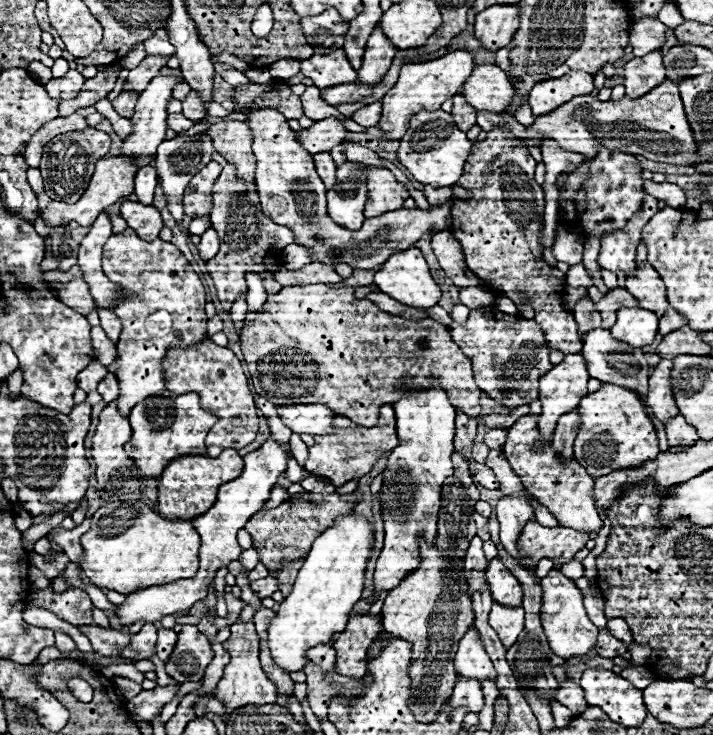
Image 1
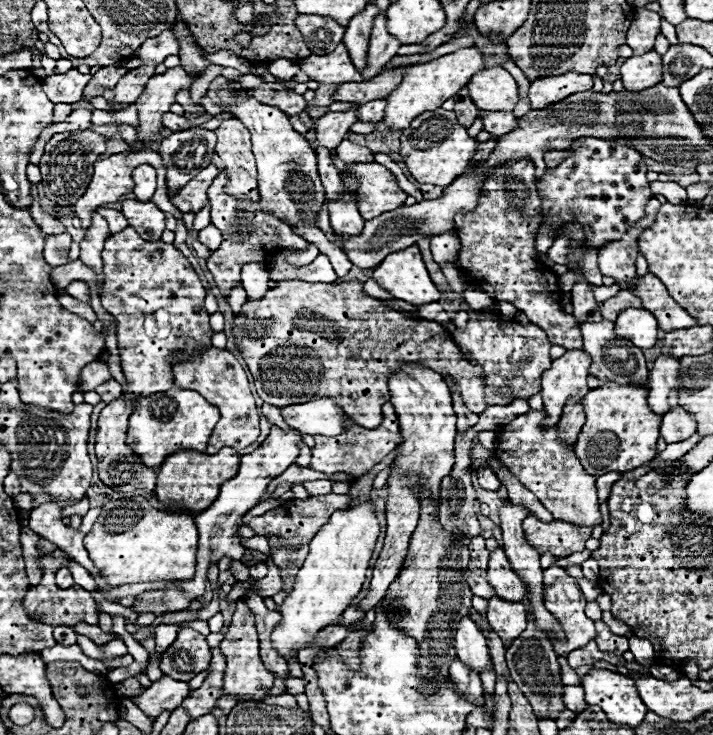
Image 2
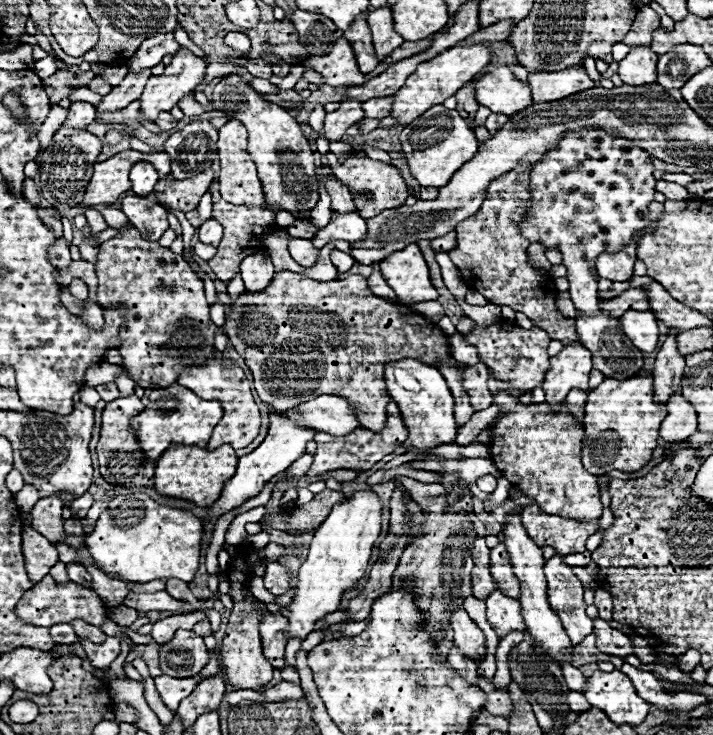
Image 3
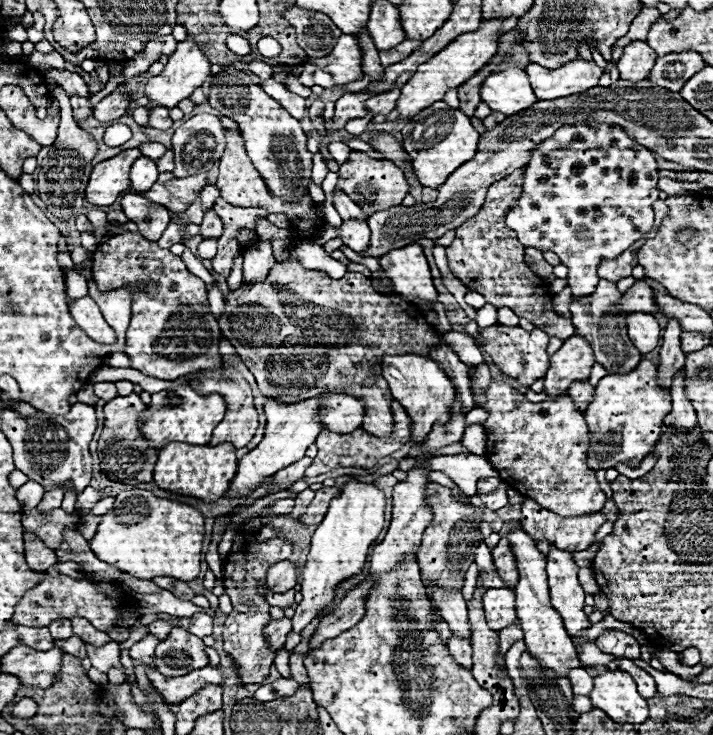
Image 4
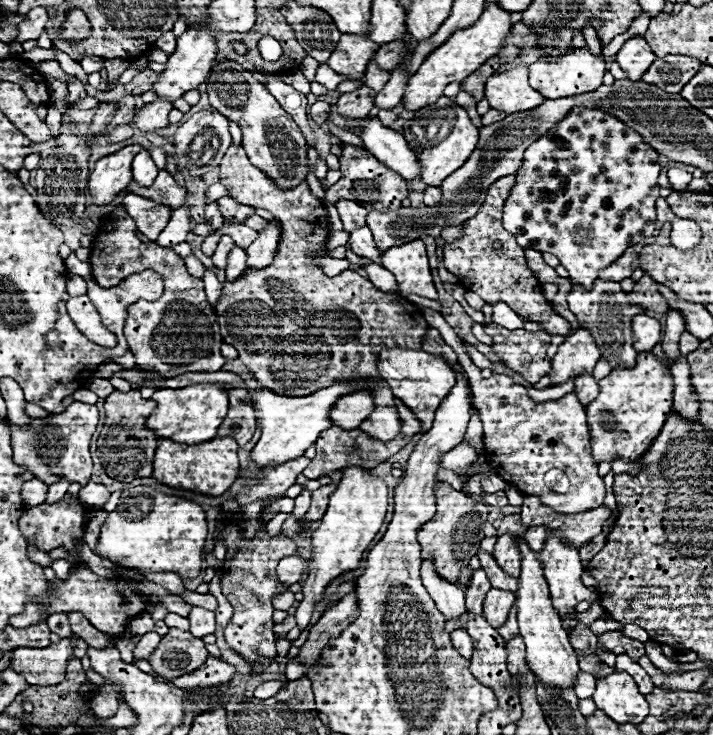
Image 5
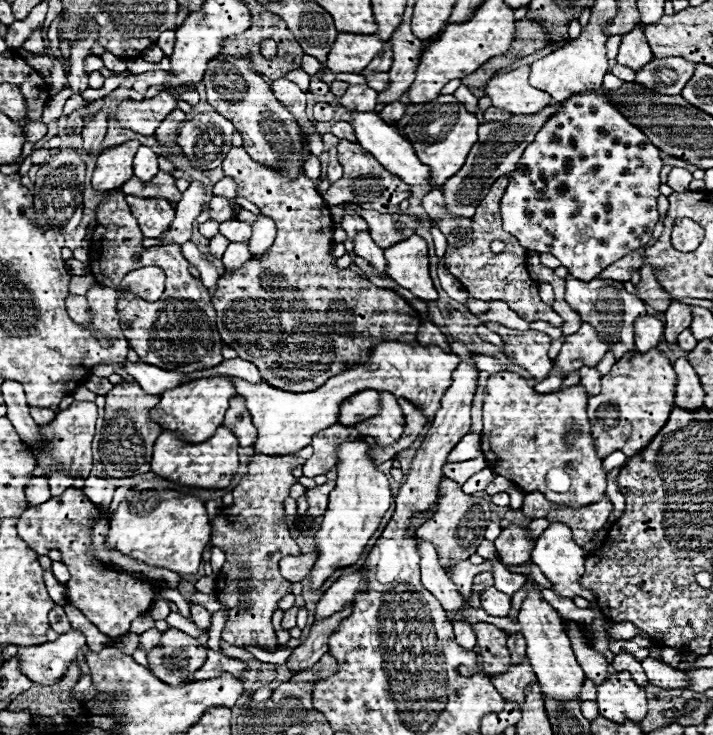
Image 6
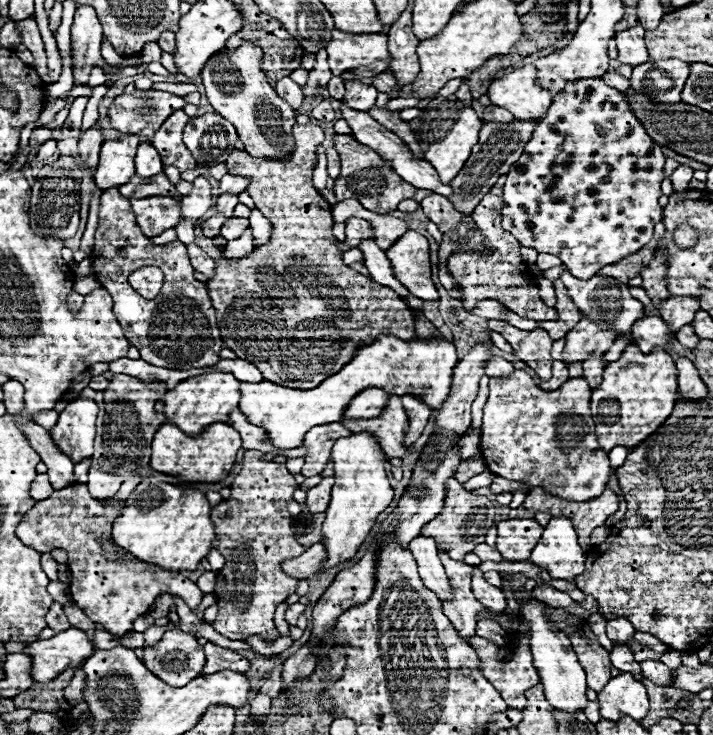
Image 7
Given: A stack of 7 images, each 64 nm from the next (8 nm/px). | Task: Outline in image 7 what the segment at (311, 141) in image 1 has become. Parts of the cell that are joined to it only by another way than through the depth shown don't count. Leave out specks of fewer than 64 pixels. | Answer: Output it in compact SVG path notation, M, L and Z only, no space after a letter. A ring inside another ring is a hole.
M348 80L344 82L346 86L346 96L344 96L344 102L350 106L350 108L356 108L356 110L362 110L362 112L368 112L368 108L372 108L372 104L376 102L376 88L372 84L362 84L362 82L354 82L354 80Z

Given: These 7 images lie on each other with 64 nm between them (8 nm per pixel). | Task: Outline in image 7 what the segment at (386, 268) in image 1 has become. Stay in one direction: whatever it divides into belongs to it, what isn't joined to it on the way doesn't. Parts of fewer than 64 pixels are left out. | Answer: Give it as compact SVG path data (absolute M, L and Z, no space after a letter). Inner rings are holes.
M408 230L386 252L388 258L392 260L392 270L396 278L416 298L438 300L438 290L432 282L430 272L430 248L428 240L422 234Z

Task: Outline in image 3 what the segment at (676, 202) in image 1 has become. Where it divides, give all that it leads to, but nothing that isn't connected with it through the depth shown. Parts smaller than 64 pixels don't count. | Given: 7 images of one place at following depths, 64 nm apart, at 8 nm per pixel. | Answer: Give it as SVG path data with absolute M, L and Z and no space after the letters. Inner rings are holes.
M658 180L656 190L662 192L668 200L688 200L690 198L686 186L680 186L680 184L674 184L674 182L666 182L666 180Z

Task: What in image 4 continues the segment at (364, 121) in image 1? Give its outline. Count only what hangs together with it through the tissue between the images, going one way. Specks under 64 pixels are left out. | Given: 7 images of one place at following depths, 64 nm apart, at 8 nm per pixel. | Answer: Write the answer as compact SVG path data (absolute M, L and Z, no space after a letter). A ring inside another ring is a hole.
M396 86L396 88L392 88L392 90L388 90L388 92L380 92L380 94L372 96L372 98L368 100L366 108L368 108L370 112L374 112L374 114L388 114L390 110L394 110L398 98L400 98L400 88Z

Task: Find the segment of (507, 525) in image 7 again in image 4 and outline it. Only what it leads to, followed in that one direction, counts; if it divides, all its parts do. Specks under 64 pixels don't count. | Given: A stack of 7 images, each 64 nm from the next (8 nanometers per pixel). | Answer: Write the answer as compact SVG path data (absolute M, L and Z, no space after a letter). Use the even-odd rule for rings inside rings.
M500 538L498 546L492 550L492 556L494 556L494 564L498 568L500 578L508 582L510 588L514 588L518 580L518 568L516 568L516 556L512 554L512 548L506 538Z

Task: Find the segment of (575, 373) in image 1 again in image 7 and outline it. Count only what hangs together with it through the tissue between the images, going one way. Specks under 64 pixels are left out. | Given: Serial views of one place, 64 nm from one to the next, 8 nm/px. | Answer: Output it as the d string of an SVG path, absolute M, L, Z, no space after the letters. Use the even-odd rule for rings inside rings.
M582 316L574 330L568 332L568 346L564 346L564 362L582 362L588 354L604 354L616 340L614 330L602 330L602 324L594 322L590 316Z

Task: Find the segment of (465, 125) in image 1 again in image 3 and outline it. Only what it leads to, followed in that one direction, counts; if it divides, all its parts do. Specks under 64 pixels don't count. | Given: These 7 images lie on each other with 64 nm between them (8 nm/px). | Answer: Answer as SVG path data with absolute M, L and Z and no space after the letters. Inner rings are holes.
M476 80L468 82L464 88L460 88L460 90L456 92L456 98L458 98L458 108L456 108L456 110L458 110L460 116L464 116L468 122L474 120L474 114L476 114L476 110L478 110L474 82L476 82Z

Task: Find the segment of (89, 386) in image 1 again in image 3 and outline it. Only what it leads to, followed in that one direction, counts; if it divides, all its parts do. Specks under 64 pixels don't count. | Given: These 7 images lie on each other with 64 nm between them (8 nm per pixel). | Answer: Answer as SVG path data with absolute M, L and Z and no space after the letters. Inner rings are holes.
M102 362L102 364L94 364L88 374L84 376L84 386L100 386L100 384L108 384L108 382L114 382L118 376L130 376L122 366L116 366L116 364L108 364L108 362Z

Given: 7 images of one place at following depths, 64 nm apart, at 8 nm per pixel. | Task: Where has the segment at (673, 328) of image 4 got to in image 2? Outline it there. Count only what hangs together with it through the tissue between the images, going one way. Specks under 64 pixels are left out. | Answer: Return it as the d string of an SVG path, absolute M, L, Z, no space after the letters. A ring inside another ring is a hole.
M660 354L650 372L650 396L648 402L656 414L664 414L670 406L678 404L678 376L680 360L668 354Z

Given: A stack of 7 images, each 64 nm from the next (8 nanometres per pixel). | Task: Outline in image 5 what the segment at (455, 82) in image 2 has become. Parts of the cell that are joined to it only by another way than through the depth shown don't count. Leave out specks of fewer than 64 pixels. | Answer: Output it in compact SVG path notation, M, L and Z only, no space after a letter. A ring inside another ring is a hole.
M494 2L488 4L484 8L484 12L480 14L480 18L472 26L462 28L462 30L454 30L452 36L444 44L440 44L432 54L428 54L428 58L422 62L418 72L412 74L412 78L406 86L406 92L404 92L406 108L420 110L428 104L434 104L442 96L444 88L450 82L462 82L466 76L476 72L488 58L496 56L504 48L504 42L506 42L510 30L512 30L510 12L500 8Z

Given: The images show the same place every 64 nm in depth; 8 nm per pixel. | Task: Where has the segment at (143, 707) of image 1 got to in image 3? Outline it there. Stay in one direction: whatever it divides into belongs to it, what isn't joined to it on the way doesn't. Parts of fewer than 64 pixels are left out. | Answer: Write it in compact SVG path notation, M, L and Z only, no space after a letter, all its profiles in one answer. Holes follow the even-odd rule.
M200 674L196 676L190 676L190 678L172 678L172 676L156 676L154 682L156 682L156 690L162 698L162 702L170 708L170 710L176 710L180 700L184 700L186 696L190 696L198 684L198 678Z

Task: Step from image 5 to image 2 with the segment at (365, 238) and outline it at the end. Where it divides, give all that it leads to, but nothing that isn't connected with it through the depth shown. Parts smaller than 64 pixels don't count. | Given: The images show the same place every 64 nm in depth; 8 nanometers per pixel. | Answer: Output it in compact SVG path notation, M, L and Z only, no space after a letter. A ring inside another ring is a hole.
M350 192L344 200L330 202L330 226L334 234L352 238L364 230L364 218L356 208L356 194ZM309 244L307 250L300 252L293 251L288 247L286 248L286 260L293 266L304 266L311 263L319 253L315 244Z

